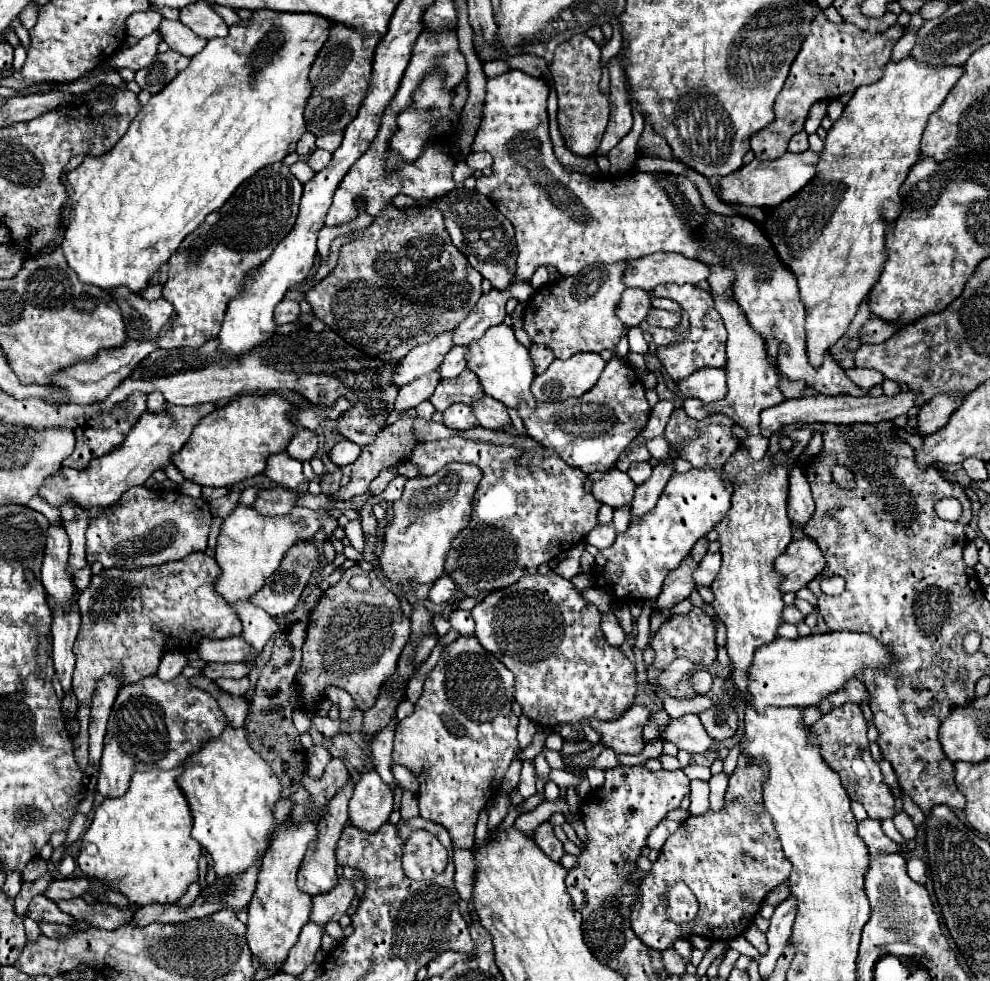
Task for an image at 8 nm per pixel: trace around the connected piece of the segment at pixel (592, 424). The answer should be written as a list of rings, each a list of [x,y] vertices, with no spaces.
[[[615,353],[605,365],[597,385],[581,397],[571,397],[559,403],[537,401],[535,411],[531,411],[531,407],[519,407],[519,417],[523,419],[529,437],[551,451],[559,451],[567,465],[591,475],[615,467],[619,453],[645,429],[649,403],[635,369]]]

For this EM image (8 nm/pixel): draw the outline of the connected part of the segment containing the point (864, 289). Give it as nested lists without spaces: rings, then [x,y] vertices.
[[[913,57],[887,63],[883,77],[873,85],[861,85],[845,105],[843,115],[829,129],[825,149],[819,157],[819,175],[779,207],[765,209],[767,219],[759,227],[799,283],[799,297],[805,307],[807,357],[813,367],[821,367],[825,351],[847,331],[859,305],[879,279],[883,263],[887,261],[885,231],[887,225],[895,223],[901,211],[899,187],[909,169],[919,161],[921,135],[929,115],[939,109],[961,75],[963,67],[925,67]]]

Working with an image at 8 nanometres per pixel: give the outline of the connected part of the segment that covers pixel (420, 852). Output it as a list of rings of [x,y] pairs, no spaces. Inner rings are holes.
[[[429,831],[412,832],[403,849],[405,875],[415,881],[433,879],[443,871],[443,851],[445,847]]]

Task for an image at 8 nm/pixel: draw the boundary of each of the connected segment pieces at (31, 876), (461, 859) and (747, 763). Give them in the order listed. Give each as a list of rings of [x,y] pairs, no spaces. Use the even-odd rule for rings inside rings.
[[[35,857],[35,859],[23,869],[21,877],[23,877],[23,881],[37,881],[37,879],[41,879],[45,873],[47,873],[47,863],[45,863],[41,857]]]
[[[455,847],[455,885],[457,885],[457,893],[463,901],[471,901],[473,895],[473,879],[475,879],[475,859],[471,851],[463,851],[459,847]]]
[[[741,753],[739,761],[737,761],[737,769],[729,779],[723,809],[721,811],[709,809],[707,813],[697,815],[697,817],[691,815],[667,839],[665,847],[659,853],[659,859],[653,863],[651,873],[639,885],[641,895],[631,909],[631,927],[645,945],[663,951],[663,949],[671,947],[673,941],[679,939],[681,933],[701,935],[705,939],[721,939],[721,941],[735,939],[737,935],[743,935],[747,931],[747,927],[753,923],[751,919],[759,913],[759,907],[761,907],[763,899],[767,897],[767,893],[787,879],[787,875],[791,873],[791,863],[783,855],[783,849],[779,847],[779,839],[775,835],[771,817],[767,815],[767,811],[763,811],[763,795],[761,795],[763,779],[767,779],[767,767],[763,767],[763,763],[755,763],[755,759],[751,759],[751,755]],[[677,881],[683,881],[699,901],[697,917],[693,921],[681,923],[681,925],[667,919],[665,905],[663,905],[663,893],[667,891],[669,885],[673,885]]]

